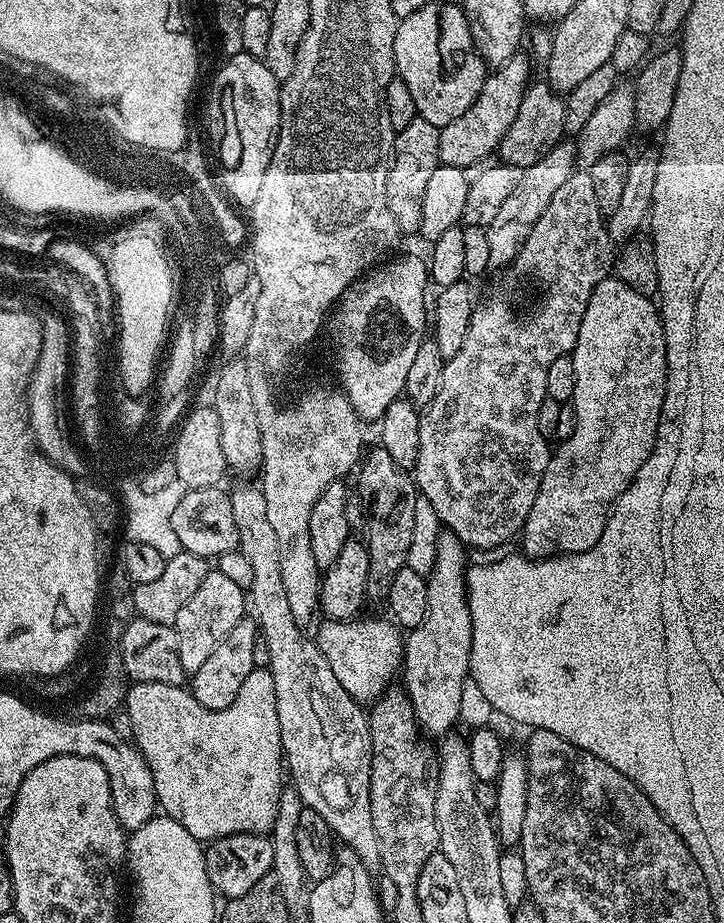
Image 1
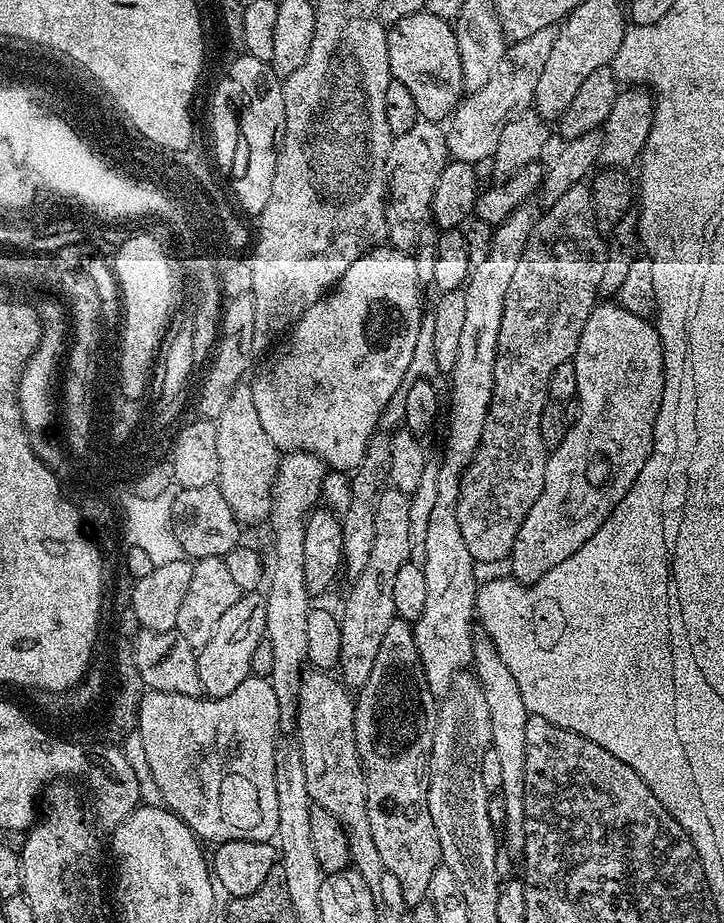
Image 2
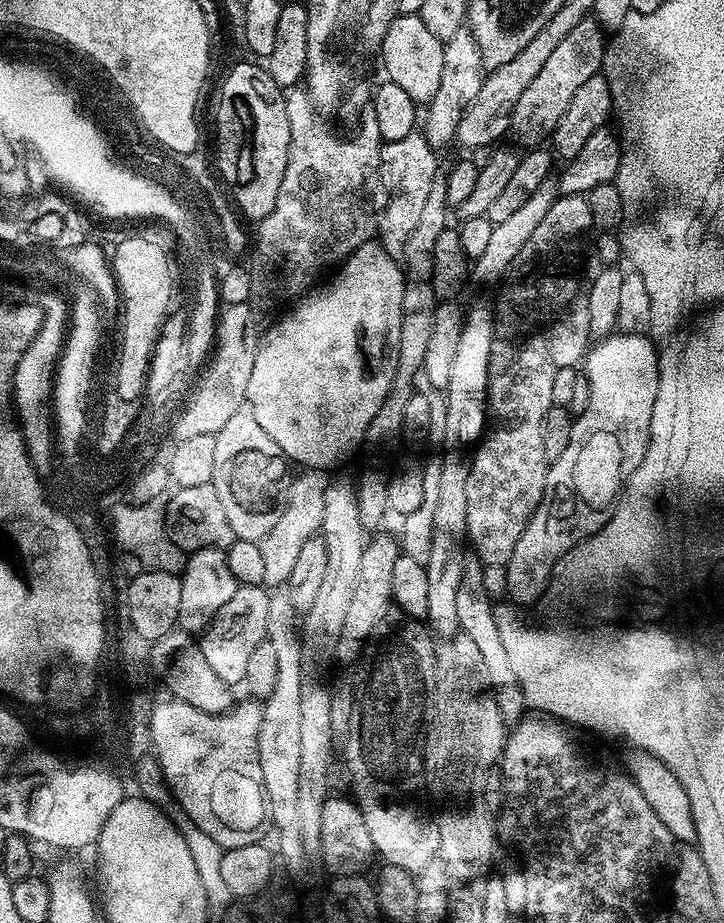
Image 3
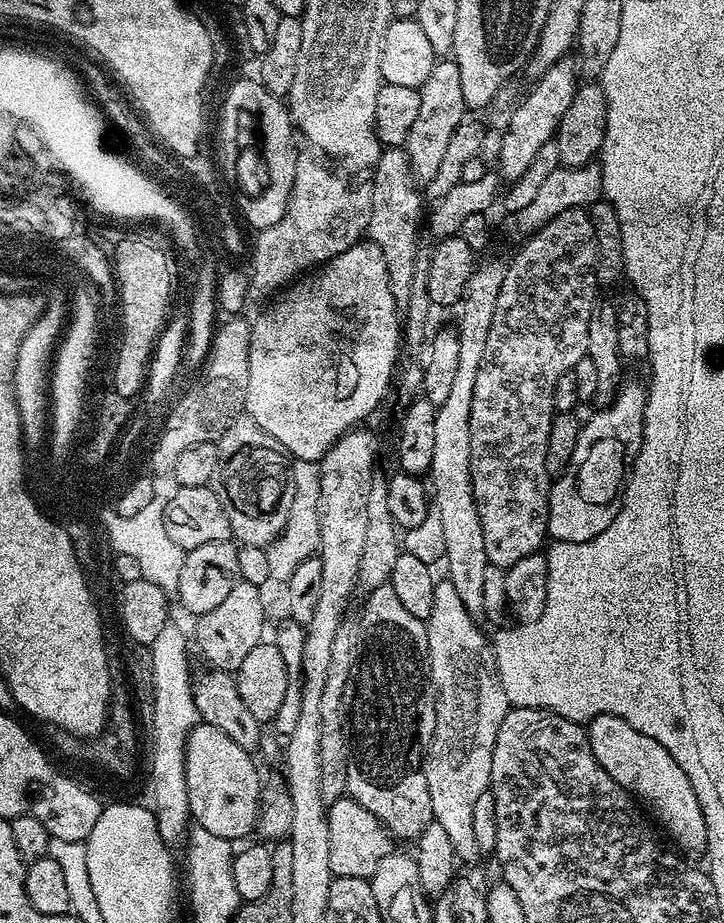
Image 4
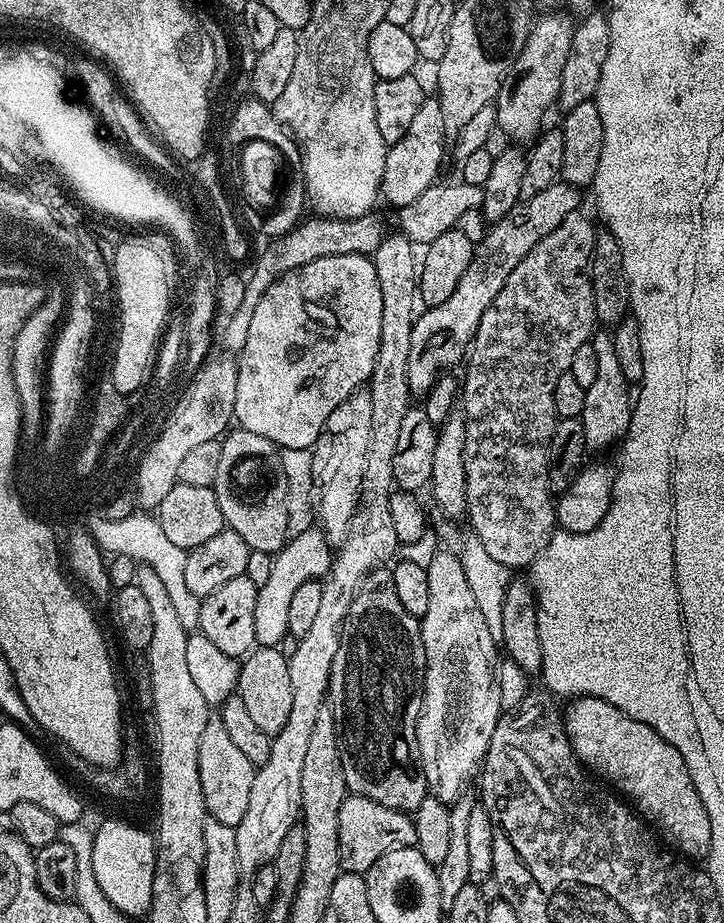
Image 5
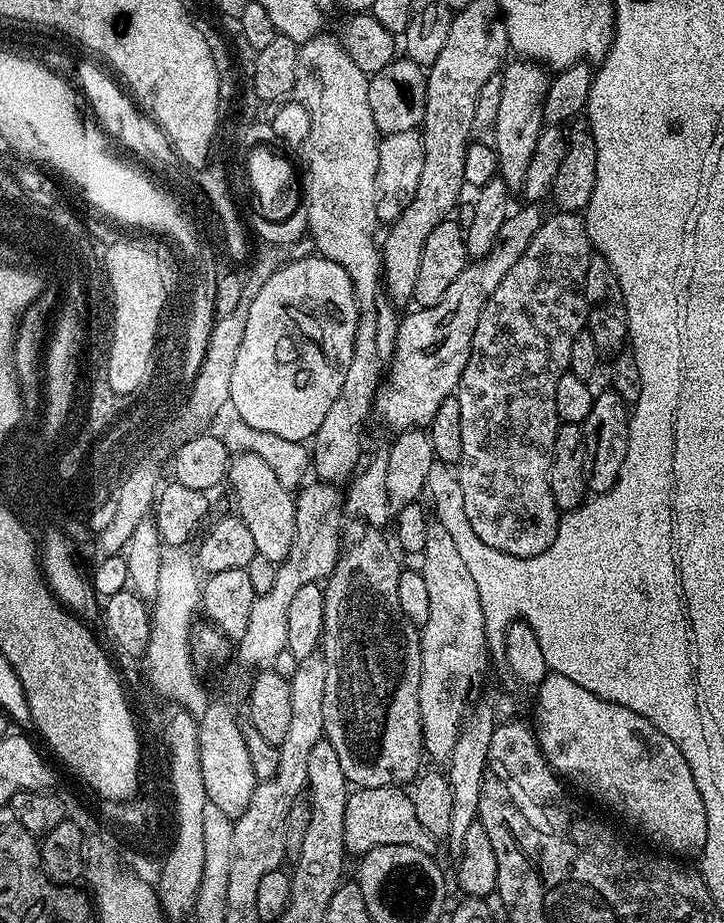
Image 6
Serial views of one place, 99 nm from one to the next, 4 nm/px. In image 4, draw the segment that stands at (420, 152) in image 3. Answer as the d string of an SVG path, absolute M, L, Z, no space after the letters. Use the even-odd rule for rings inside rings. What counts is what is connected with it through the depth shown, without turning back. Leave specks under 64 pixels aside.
M403 147L399 148L384 148L380 153L378 162L374 166L374 171L371 173L372 180L370 179L370 187L372 189L372 209L370 210L370 222L368 223L368 230L366 233L367 239L378 246L378 250L382 250L382 258L386 261L386 275L390 278L390 294L394 294L396 299L397 309L403 310L407 308L410 302L410 286L414 286L414 262L416 261L416 254L418 251L418 245L416 245L416 235L419 234L420 228L422 232L422 212L420 216L420 196L422 200L422 192L418 187L417 181L414 179L412 174L412 163L408 160L408 153Z

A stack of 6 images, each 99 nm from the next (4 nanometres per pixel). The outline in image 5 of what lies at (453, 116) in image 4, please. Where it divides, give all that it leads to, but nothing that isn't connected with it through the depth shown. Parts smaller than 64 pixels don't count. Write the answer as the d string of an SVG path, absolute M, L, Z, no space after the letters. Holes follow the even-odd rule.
M425 98L422 106L418 106L418 115L410 122L410 130L406 130L406 134L402 134L398 142L390 145L386 154L380 192L383 199L385 196L393 204L393 209L399 210L402 206L414 202L414 198L418 198L422 190L437 183L439 176L436 175L444 164L444 140L446 141L446 133L440 101L436 98Z

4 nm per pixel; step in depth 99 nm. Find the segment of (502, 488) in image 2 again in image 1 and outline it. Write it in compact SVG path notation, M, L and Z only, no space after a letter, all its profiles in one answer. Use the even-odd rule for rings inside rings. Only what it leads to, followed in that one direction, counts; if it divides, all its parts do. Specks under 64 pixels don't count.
M584 170L573 172L566 186L561 186L558 194L550 198L550 206L546 206L546 214L542 214L542 218L538 218L538 222L530 230L530 238L526 238L520 253L515 256L507 268L503 269L501 276L504 277L501 278L496 293L485 304L483 301L473 311L470 330L466 334L466 342L462 342L462 350L458 350L454 358L444 361L444 377L440 383L440 395L434 398L432 407L426 416L427 423L429 420L430 423L436 424L436 433L433 436L424 434L420 437L414 479L419 495L426 502L430 502L430 506L434 506L434 514L438 514L441 525L447 531L453 532L469 549L500 548L507 540L512 540L515 536L517 539L523 533L524 523L530 514L530 506L534 506L534 498L538 498L538 490L550 455L549 441L538 430L538 410L548 394L546 370L550 370L550 362L554 362L554 358L567 356L576 347L578 326L582 326L582 314L586 314L590 294L594 294L594 288L603 279L608 278L613 271L614 245L605 225L606 216L599 210L597 195L594 194L594 185L589 173Z

